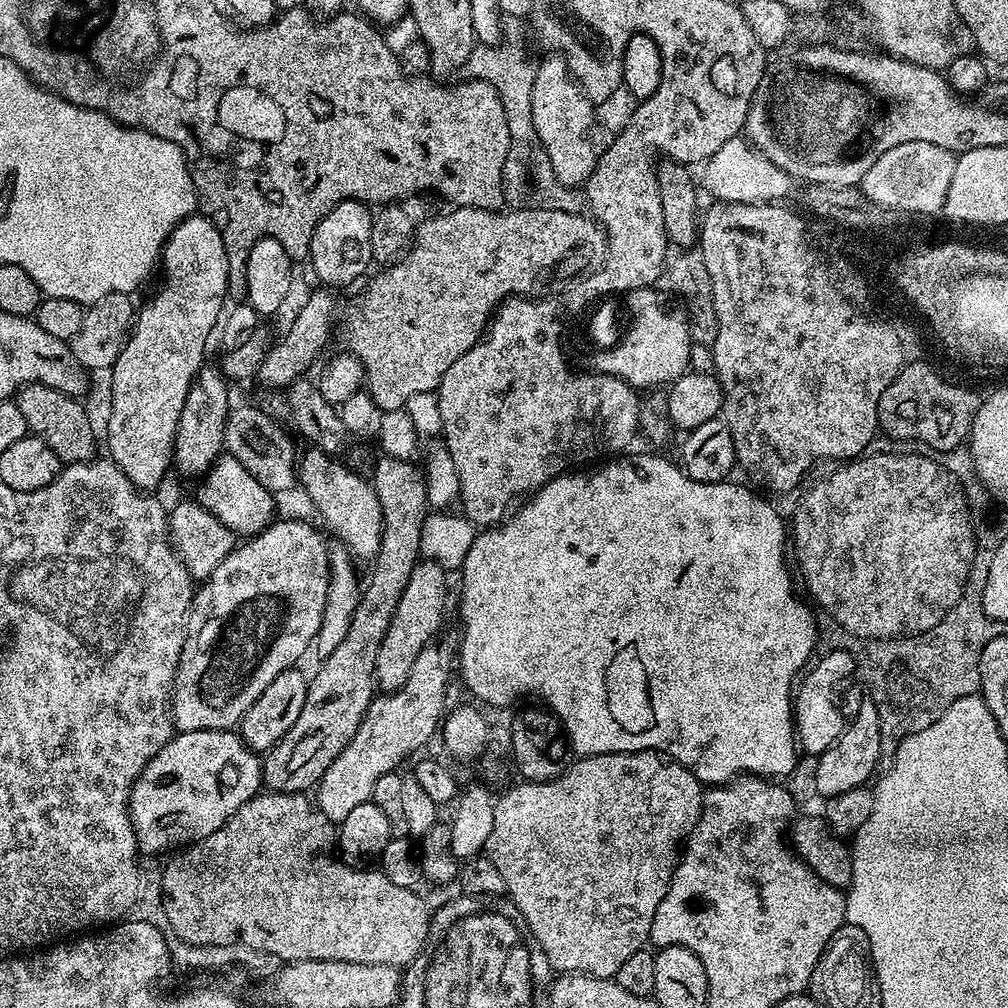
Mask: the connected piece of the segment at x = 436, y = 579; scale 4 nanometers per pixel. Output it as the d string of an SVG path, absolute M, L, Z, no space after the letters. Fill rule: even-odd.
M431 558L421 559L410 574L410 582L406 582L406 590L402 590L402 598L398 598L398 606L394 610L394 618L390 618L390 626L378 646L376 655L376 684L384 692L394 692L410 678L410 666L418 659L418 654L437 635L436 631L444 624L444 607L448 604L449 573Z

